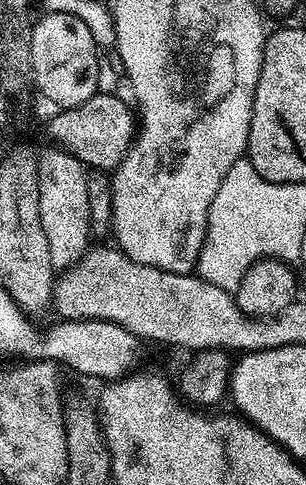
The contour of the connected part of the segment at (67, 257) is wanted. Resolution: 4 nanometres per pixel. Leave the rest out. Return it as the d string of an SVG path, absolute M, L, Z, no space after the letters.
M48 146L39 153L38 185L40 191L40 220L48 238L49 256L56 270L65 270L83 256L90 246L92 233L88 210L87 180L89 173L74 155L57 146Z

